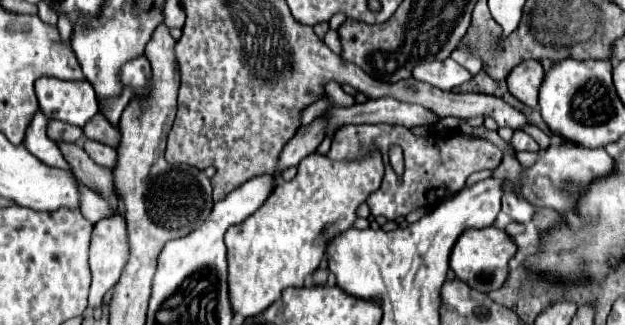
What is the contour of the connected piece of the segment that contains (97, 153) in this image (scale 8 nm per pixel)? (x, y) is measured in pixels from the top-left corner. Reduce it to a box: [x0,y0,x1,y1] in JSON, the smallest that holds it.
[84,139,118,167]

